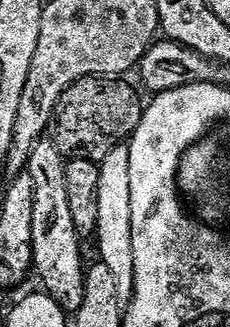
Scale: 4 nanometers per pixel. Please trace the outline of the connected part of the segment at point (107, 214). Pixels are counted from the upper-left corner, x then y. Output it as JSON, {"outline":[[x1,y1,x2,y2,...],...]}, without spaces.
{"outline":[[127,146,116,147,100,163,98,177,98,225,94,244,100,250,99,262,109,267,118,284,118,297,132,298,134,285,134,243,130,225,130,153]]}

